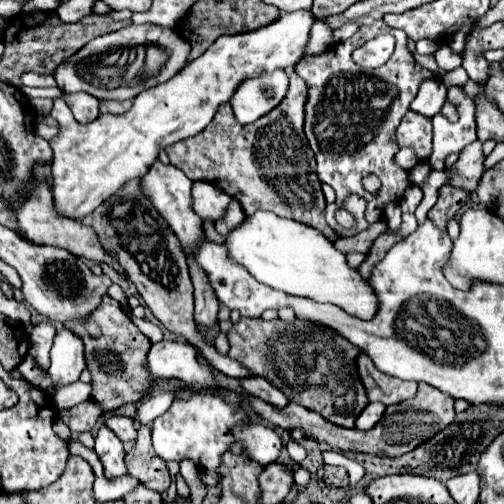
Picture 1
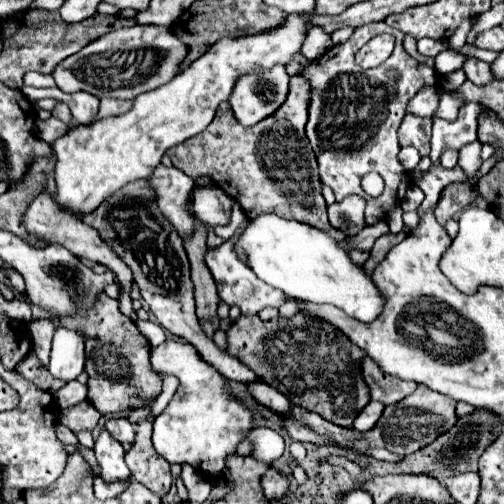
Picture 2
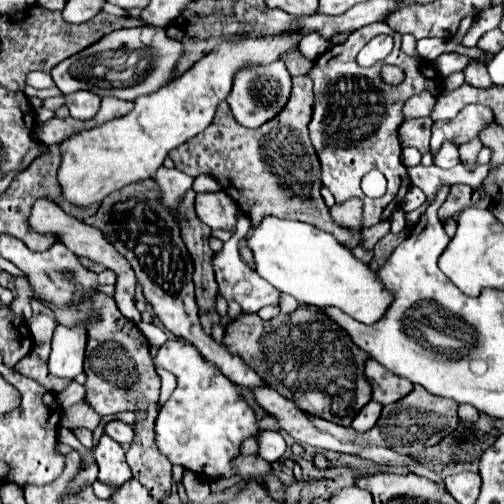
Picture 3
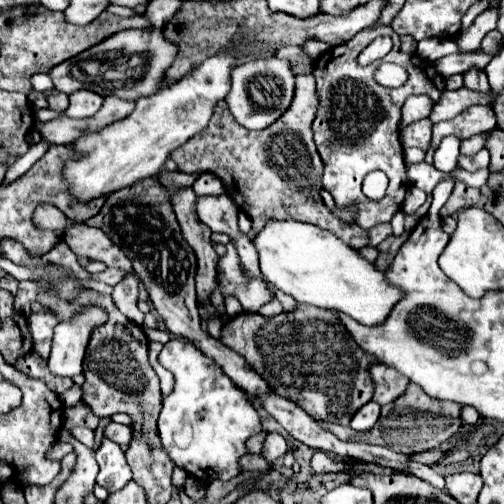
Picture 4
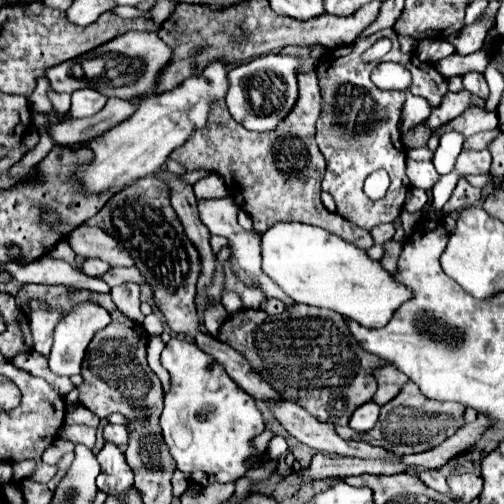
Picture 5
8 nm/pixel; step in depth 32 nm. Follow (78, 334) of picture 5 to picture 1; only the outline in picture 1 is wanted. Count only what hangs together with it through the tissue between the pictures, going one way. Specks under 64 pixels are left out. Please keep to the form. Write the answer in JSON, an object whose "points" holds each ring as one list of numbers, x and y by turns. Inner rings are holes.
{"points":[[62,328,54,338,50,358,52,364,48,368,48,376,52,380,52,386,48,388,48,396,54,396,56,390,80,380,80,374,86,368,84,344,74,332]]}

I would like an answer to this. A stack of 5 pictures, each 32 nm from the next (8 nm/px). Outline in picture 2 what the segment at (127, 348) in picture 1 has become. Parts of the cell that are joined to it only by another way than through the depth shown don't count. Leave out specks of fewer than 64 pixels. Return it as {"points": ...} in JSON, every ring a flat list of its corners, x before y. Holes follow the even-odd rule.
{"points":[[102,294,102,296,98,296,98,302,92,310,78,312,70,318,62,318,60,322,62,322,64,328,76,330,84,336,84,342,86,342,86,372,90,374,88,400,100,410,100,414,114,414,114,412,120,412,120,410,126,410,126,408,140,408,144,402,148,402,148,400,152,400,160,394,162,380,160,380,160,376,156,376,156,372,152,372,150,362,148,362,150,342,148,342,148,338,144,338,138,332,136,324,120,312,118,300]]}

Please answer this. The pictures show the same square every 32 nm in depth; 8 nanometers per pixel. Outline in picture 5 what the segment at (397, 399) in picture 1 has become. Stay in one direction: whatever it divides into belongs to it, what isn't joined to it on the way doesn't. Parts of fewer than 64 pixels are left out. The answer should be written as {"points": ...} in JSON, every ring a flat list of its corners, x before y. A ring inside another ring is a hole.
{"points":[[390,364,376,368,374,376,376,376,376,382,378,382,374,402,380,404,380,406,390,402,390,400,394,400,400,394,400,388,404,388,404,384,408,382,408,378,400,370,390,366]]}

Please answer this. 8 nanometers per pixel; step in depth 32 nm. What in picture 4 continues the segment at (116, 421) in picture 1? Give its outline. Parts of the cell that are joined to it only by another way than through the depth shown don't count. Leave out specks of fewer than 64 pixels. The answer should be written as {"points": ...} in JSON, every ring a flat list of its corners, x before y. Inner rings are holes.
{"points":[[110,422,106,426,106,430,104,430,104,436,108,436,110,440,114,440,120,446,128,446,130,440,132,440,132,428,130,426,124,426,124,424]]}

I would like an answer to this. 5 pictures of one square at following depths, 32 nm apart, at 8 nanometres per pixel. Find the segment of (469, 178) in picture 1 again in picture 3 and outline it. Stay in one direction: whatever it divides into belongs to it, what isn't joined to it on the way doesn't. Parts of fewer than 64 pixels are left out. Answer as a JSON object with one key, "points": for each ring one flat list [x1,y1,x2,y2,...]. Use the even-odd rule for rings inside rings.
{"points":[[474,138,472,142,466,142,460,146,460,162,472,170,476,166,476,158,478,158,478,152,482,150,482,142,480,138]]}

